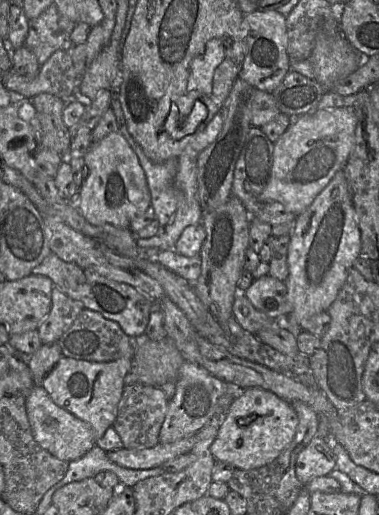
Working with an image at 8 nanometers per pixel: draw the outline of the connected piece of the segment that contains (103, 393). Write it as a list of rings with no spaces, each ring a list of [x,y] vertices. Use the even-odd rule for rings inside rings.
[[[62,356],[54,369],[43,379],[42,387],[55,404],[91,426],[96,442],[113,426],[125,387],[124,377],[131,366],[132,359],[129,358],[92,362]]]

